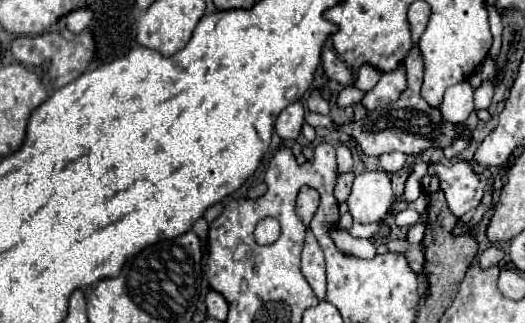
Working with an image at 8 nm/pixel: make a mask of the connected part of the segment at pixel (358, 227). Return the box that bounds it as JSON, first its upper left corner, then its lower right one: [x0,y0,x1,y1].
[348,224,378,238]

